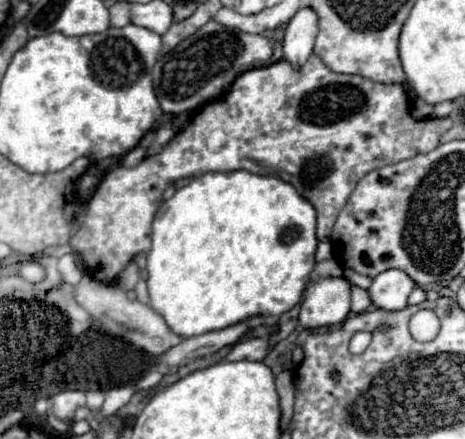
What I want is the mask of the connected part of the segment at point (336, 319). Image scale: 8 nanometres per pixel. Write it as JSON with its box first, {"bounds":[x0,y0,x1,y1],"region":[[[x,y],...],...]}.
{"bounds":[299,279,349,329],"region":[[[319,279],[309,283],[299,311],[301,329],[341,325],[349,315],[349,283],[339,279]]]}

